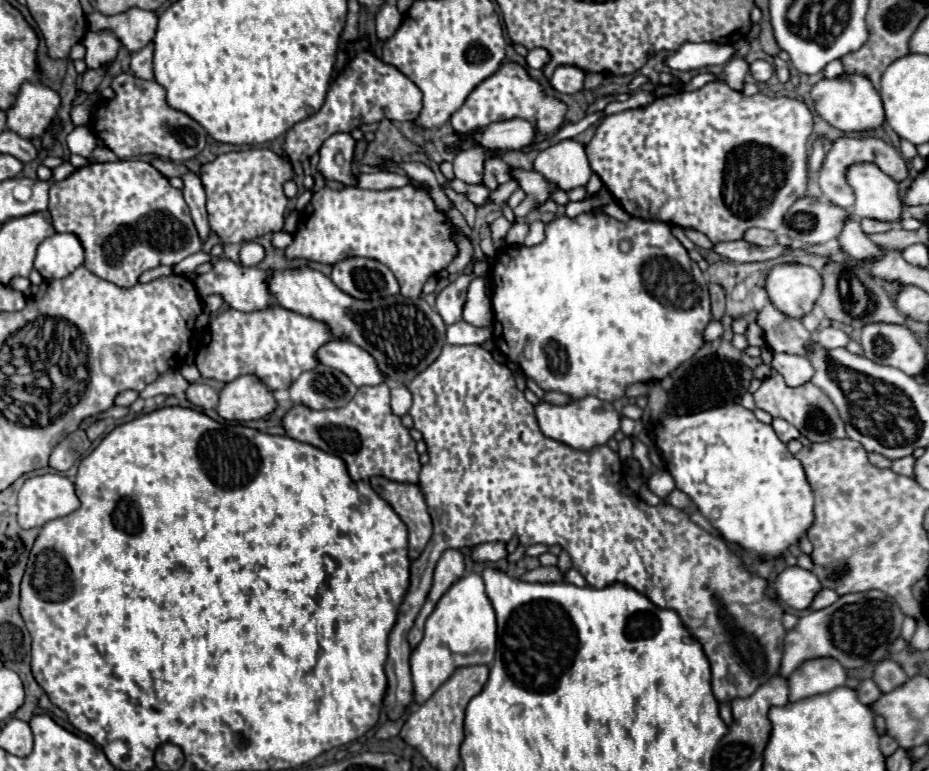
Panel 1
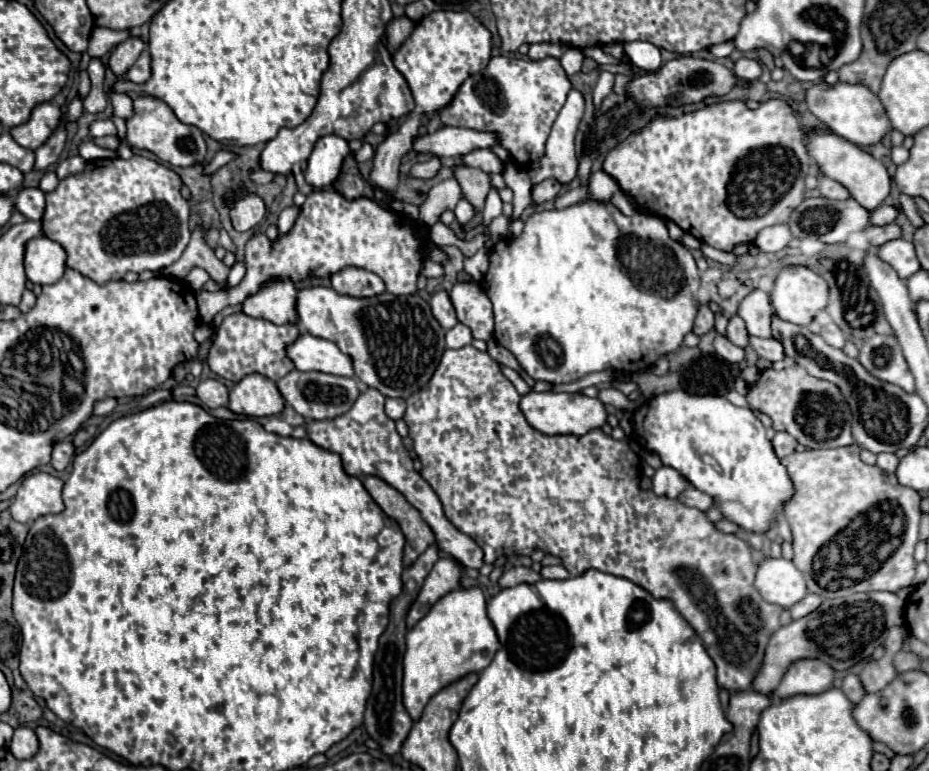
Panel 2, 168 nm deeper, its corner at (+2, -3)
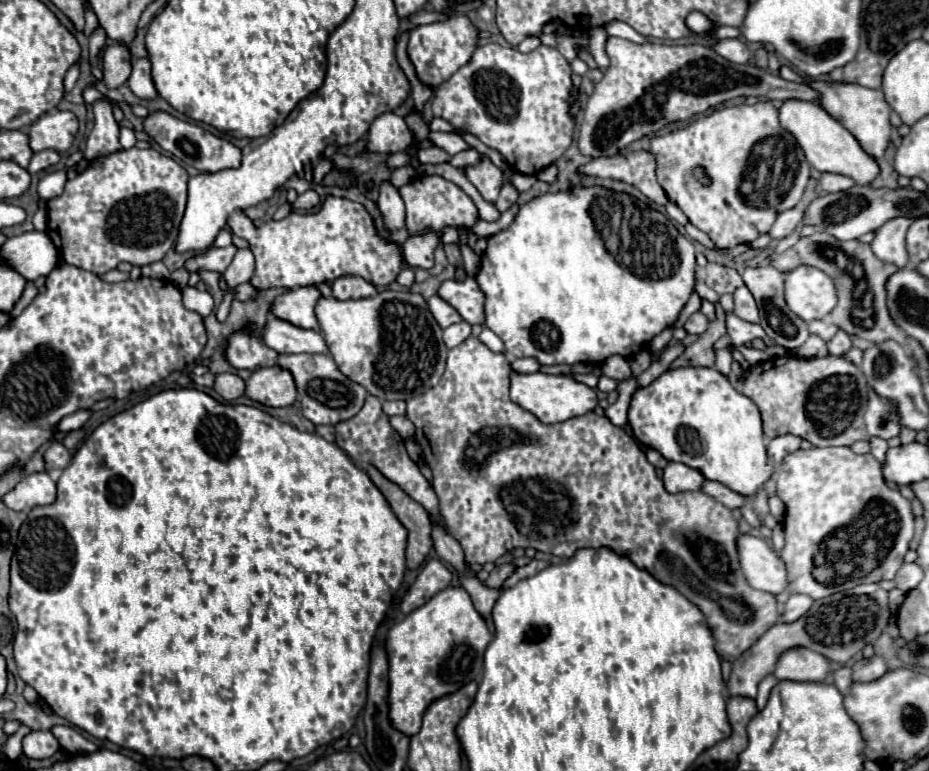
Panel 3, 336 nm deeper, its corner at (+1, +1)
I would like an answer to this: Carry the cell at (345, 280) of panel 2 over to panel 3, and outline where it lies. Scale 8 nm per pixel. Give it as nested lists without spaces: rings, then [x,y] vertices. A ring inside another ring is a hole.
[[[345,275],[333,281],[333,297],[337,299],[363,299],[373,297],[377,293],[375,285],[357,275]]]

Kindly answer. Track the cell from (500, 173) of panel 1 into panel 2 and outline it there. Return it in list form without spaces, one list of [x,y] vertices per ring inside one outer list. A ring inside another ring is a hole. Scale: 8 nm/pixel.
[[[456,165],[452,169],[454,173],[454,179],[458,179],[458,185],[462,189],[462,195],[466,201],[470,201],[470,205],[474,207],[476,215],[470,223],[464,223],[462,229],[464,231],[470,231],[478,225],[482,225],[482,203],[486,199],[486,193],[490,189],[490,179],[488,179],[488,173],[484,171],[478,171],[478,169],[472,169],[472,167],[466,167],[466,165]]]

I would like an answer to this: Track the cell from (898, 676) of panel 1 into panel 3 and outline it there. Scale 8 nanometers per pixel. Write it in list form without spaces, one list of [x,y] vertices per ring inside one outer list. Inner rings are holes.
[[[871,657],[871,659],[861,659],[853,665],[853,681],[855,683],[871,683],[887,673],[887,665],[883,657]]]

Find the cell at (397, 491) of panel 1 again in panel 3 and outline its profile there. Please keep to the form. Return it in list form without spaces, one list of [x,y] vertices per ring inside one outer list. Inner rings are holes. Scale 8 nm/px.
[[[369,465],[367,475],[375,483],[375,487],[385,495],[393,513],[403,523],[403,527],[409,531],[407,567],[417,569],[433,547],[433,539],[431,539],[431,529],[433,527],[431,527],[429,513],[417,501],[413,501],[407,493],[403,493],[399,487],[395,487],[395,483],[385,479],[375,467]]]

